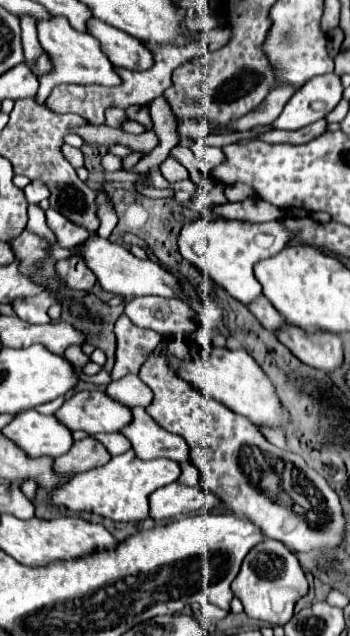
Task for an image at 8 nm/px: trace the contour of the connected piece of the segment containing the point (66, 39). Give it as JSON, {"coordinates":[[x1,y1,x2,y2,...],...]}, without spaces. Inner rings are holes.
{"coordinates":[[51,17,51,19,43,19,41,23,37,23,37,37,39,37,41,47,49,53,49,57,53,61,53,71,39,79,41,85,39,85,39,93,37,93,37,99,35,99,39,105,45,103,51,89,59,83,105,85,105,87,113,87,113,85,121,83,119,75,113,71,113,63,101,51,99,41,89,33,75,31,65,17]]}

